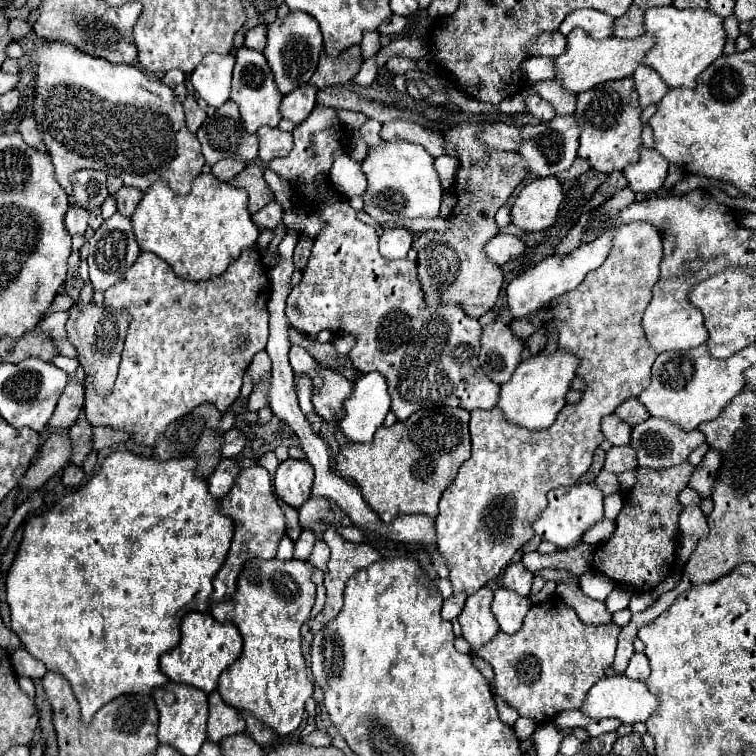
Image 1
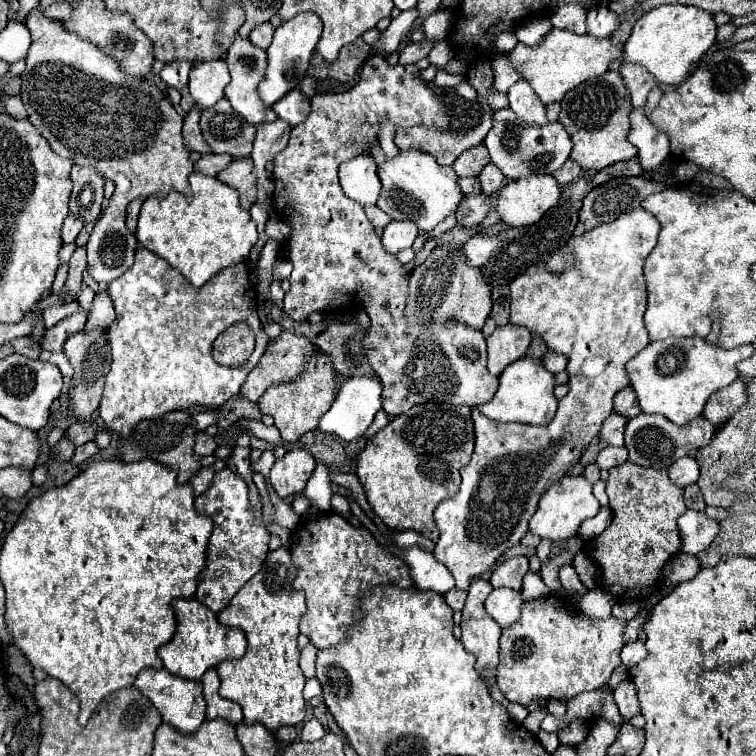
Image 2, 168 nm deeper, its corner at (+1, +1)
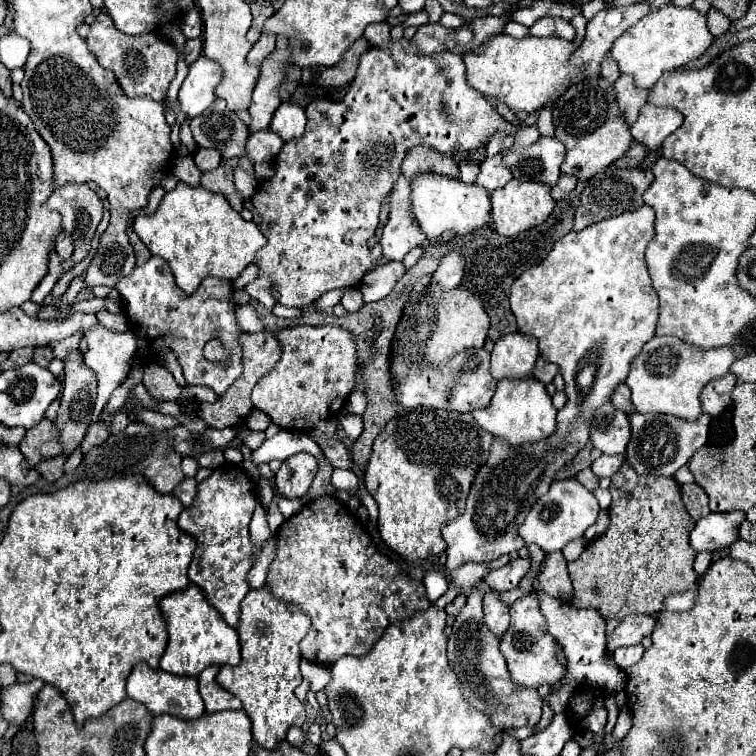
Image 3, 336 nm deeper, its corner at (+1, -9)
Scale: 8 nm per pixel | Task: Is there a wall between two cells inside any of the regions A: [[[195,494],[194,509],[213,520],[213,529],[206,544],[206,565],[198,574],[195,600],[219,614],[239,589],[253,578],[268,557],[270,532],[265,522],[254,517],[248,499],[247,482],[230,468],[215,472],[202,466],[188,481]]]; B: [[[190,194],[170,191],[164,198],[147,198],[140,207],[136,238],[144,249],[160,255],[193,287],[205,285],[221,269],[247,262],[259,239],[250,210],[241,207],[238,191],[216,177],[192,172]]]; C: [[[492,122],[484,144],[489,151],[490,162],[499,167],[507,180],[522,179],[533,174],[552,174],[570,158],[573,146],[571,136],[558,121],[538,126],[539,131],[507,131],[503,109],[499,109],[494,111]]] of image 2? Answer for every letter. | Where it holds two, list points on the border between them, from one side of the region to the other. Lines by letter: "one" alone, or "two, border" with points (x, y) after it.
A: two, border (215, 472), (209, 486), (196, 496)
B: one
C: one

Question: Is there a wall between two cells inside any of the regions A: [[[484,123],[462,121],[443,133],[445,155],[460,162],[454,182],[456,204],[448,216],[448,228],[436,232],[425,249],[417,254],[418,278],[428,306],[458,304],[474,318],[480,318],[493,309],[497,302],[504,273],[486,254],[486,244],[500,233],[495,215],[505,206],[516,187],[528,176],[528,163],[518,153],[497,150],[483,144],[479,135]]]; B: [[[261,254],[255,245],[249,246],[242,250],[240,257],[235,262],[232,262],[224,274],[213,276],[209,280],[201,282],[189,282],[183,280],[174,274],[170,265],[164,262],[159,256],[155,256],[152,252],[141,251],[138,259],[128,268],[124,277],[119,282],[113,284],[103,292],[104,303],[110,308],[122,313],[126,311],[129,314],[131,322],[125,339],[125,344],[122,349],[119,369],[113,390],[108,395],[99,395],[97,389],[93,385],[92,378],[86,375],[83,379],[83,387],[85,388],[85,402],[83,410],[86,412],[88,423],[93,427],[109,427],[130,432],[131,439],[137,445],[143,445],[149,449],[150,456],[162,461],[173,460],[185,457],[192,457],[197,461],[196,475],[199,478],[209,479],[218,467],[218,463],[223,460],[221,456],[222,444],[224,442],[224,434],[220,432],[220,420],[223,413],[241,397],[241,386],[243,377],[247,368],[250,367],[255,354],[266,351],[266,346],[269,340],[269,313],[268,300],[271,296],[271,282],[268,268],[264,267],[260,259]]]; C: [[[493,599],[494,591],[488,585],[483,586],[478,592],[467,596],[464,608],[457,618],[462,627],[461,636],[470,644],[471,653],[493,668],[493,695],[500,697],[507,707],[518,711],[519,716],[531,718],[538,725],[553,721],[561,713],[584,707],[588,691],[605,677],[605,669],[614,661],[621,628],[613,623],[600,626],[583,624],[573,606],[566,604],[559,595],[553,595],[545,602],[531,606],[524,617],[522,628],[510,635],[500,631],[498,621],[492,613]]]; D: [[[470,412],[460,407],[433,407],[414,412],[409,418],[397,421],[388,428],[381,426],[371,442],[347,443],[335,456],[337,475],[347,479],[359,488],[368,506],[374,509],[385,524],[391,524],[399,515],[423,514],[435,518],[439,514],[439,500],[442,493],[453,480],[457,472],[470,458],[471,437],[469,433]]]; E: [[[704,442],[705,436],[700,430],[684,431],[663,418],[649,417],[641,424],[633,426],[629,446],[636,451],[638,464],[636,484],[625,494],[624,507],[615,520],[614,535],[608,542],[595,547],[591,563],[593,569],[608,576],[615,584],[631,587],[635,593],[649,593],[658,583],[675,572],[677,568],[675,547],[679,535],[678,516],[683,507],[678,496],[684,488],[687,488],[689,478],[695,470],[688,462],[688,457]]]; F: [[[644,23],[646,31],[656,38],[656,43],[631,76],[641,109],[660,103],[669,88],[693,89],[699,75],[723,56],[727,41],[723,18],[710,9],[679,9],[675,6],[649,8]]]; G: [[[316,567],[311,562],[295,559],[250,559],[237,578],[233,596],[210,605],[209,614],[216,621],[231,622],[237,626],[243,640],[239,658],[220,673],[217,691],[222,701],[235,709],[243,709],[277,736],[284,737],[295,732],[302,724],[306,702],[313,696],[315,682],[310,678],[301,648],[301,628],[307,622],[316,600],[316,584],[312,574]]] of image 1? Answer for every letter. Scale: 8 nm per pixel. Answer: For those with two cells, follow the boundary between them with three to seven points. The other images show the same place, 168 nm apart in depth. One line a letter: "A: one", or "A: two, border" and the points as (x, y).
A: one
B: two, border (222, 413), (209, 402), (201, 403), (172, 421), (164, 435), (149, 449)
C: two, border (499, 631), (488, 641), (480, 645), (474, 653)
D: one
E: two, border (687, 461), (663, 469), (638, 467)
F: two, border (643, 64), (649, 65), (669, 87)
G: one

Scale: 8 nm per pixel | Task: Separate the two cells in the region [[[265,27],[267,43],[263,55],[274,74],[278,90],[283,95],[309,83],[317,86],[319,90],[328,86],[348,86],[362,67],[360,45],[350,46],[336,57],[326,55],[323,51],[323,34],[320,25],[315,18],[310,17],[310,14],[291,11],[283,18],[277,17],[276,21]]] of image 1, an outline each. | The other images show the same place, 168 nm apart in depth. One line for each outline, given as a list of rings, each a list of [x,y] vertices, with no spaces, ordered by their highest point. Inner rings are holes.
[[[291,11],[283,18],[277,17],[276,21],[265,27],[267,43],[263,55],[274,74],[281,94],[288,94],[303,84],[309,84],[319,64],[321,51],[323,51],[323,34],[318,21],[305,12]]]
[[[360,45],[350,46],[339,56],[330,57],[321,51],[319,64],[310,83],[323,90],[328,86],[348,86],[362,67]]]

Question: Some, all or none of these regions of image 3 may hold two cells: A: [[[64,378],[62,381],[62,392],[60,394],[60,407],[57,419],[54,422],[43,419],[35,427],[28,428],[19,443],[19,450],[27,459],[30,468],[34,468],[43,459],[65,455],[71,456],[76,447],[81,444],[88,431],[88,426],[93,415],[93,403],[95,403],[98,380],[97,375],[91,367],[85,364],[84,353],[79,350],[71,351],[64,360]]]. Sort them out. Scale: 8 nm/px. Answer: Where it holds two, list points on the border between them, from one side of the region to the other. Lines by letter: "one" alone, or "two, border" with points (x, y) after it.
A: two, border (54, 422), (54, 427), (58, 431), (62, 443), (62, 453)

